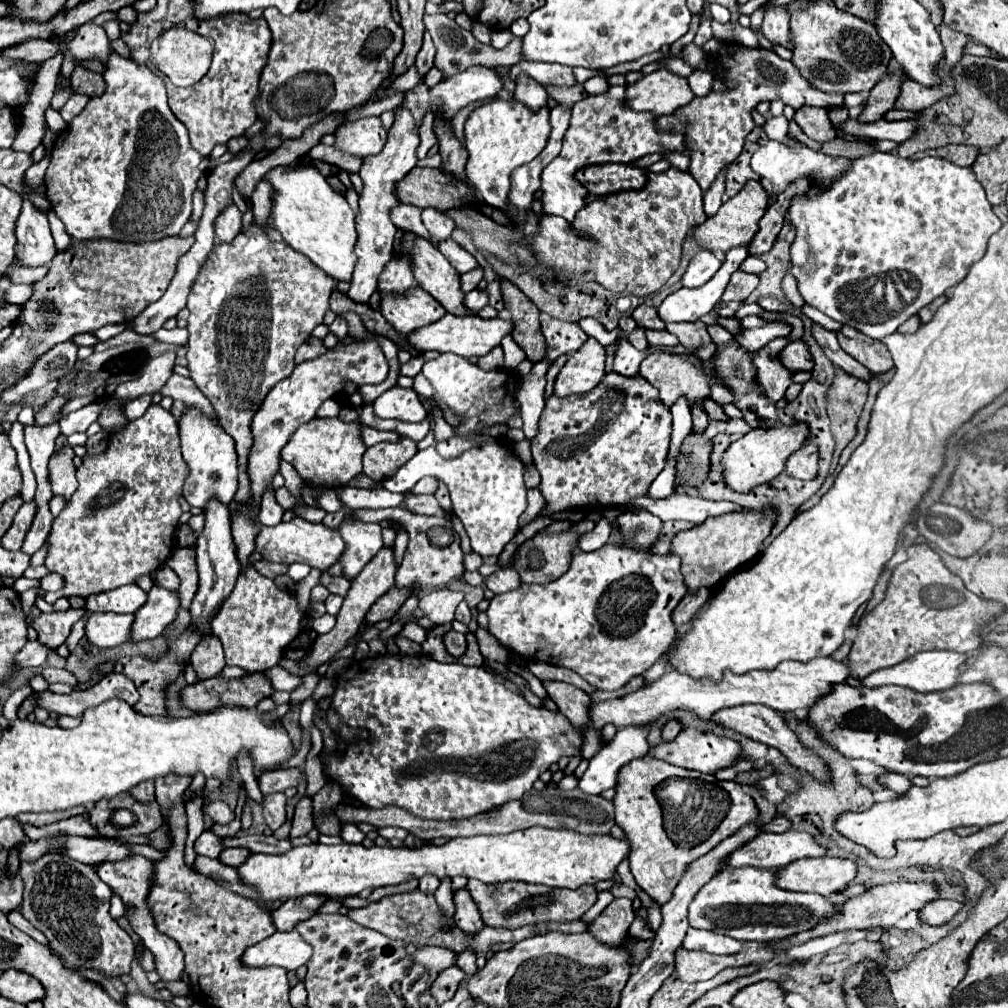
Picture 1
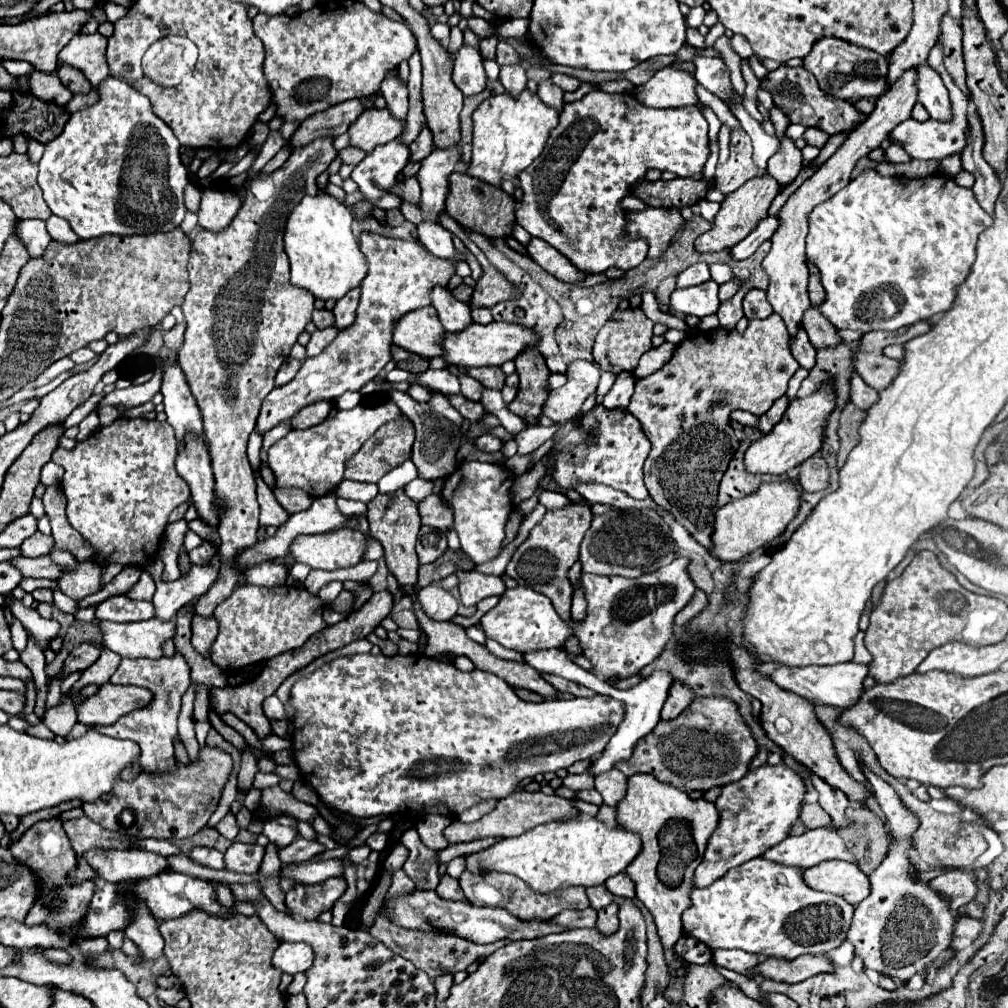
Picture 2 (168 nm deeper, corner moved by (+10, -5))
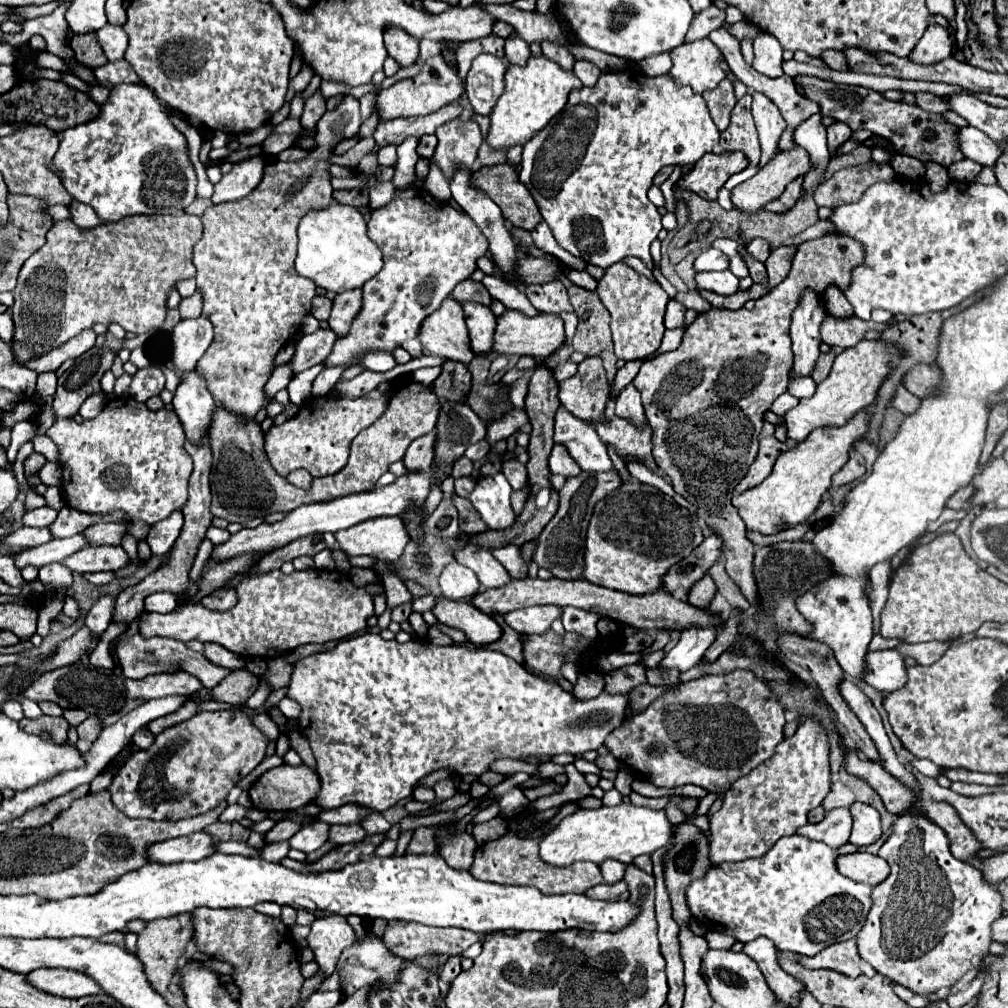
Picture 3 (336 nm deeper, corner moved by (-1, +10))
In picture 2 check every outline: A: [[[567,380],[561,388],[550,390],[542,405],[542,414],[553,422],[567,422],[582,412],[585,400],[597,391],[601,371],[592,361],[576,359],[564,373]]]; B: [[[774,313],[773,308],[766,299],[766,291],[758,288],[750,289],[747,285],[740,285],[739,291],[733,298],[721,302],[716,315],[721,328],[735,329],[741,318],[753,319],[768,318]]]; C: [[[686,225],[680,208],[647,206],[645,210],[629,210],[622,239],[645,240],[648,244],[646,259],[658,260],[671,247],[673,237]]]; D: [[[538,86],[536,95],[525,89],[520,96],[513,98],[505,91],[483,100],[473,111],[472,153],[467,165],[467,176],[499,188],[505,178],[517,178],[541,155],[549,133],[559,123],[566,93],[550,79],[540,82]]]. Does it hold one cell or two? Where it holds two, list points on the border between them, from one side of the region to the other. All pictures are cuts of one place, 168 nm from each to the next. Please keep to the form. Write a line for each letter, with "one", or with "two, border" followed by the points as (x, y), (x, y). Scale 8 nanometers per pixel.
A: one
B: two, border (750, 289), (742, 297), (741, 301), (744, 316)
C: one
D: two, border (535, 95), (547, 106), (558, 115)

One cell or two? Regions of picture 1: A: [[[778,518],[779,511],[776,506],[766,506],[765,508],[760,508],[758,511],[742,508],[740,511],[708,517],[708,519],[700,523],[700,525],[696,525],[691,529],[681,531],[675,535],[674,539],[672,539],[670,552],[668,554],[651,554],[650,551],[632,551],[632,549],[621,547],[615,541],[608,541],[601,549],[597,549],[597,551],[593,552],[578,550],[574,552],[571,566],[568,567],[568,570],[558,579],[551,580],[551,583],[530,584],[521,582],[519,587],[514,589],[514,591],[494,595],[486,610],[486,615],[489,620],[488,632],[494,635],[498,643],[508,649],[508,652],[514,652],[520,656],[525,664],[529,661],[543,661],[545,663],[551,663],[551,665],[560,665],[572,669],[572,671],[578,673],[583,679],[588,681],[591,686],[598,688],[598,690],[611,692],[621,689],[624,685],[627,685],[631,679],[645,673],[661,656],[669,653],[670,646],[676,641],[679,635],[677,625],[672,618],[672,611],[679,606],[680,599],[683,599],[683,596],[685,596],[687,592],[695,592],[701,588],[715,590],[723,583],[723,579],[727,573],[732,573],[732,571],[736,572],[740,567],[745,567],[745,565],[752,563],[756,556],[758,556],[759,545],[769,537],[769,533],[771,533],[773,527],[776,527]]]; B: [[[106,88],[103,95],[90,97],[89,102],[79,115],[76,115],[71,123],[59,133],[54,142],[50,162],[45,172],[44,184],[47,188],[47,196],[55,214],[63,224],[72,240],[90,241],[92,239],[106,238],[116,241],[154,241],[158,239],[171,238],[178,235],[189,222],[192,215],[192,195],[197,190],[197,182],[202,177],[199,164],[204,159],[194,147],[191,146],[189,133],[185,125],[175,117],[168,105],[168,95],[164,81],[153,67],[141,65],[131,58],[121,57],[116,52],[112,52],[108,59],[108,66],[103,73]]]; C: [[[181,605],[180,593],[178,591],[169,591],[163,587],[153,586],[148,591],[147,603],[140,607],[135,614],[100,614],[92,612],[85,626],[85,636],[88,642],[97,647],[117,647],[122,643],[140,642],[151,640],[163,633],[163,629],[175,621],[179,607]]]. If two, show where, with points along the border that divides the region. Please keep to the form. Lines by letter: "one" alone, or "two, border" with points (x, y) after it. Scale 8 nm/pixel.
A: two, border (669, 553), (675, 554), (679, 558), (679, 571), (682, 574), (683, 582), (688, 591)
B: one
C: two, border (134, 614), (129, 635), (130, 641)

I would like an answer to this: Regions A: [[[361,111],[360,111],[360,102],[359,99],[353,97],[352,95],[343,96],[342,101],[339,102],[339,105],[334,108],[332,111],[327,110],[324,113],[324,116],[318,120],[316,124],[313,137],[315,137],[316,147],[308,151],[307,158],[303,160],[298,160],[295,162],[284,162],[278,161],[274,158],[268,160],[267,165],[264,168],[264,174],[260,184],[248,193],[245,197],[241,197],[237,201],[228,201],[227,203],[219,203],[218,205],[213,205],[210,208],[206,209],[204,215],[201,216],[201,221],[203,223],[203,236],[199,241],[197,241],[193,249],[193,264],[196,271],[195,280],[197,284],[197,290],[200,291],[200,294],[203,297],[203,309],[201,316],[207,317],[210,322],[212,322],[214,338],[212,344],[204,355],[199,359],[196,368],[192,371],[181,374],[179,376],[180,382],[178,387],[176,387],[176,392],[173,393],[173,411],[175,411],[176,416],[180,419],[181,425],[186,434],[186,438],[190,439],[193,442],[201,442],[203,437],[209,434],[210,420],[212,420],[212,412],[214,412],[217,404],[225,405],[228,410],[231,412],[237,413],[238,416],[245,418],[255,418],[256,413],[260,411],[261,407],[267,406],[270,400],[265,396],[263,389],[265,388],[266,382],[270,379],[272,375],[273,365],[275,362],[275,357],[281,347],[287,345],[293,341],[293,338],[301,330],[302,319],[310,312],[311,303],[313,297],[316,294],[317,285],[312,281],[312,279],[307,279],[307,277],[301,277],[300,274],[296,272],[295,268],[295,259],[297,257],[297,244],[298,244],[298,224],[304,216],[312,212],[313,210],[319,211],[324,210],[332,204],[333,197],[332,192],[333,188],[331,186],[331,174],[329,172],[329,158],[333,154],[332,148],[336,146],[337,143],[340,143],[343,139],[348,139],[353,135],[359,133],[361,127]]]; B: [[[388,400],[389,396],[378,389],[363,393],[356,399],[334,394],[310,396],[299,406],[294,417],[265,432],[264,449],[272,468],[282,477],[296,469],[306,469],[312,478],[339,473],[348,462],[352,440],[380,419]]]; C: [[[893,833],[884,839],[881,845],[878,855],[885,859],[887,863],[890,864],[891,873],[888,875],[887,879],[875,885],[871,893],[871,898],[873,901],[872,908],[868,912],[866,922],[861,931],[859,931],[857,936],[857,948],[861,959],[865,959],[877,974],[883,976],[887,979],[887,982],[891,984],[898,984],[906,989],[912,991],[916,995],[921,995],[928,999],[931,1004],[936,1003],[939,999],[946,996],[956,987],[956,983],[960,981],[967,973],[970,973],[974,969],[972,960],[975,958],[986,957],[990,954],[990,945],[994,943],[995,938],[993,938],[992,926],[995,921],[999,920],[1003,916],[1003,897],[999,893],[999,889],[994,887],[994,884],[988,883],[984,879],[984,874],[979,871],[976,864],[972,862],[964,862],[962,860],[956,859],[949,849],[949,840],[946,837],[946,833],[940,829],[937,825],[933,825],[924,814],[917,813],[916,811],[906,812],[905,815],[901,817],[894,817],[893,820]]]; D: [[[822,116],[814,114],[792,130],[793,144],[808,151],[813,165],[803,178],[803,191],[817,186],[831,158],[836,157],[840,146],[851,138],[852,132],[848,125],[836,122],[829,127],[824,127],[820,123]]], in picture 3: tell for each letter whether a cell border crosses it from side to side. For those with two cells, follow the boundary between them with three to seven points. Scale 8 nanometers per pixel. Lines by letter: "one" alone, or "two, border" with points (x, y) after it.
A: two, border (196, 368), (205, 381), (216, 404)
B: one
C: one
D: two, border (827, 127), (826, 145), (830, 158)

